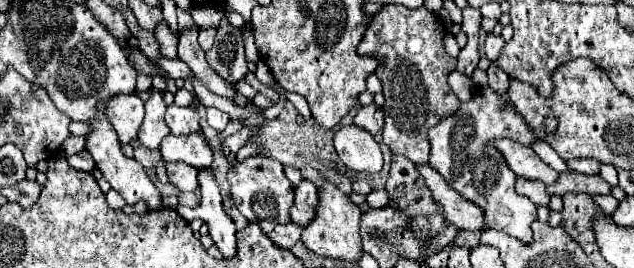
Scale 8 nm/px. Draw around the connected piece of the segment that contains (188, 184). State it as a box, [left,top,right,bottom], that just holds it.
[165,163,197,191]

